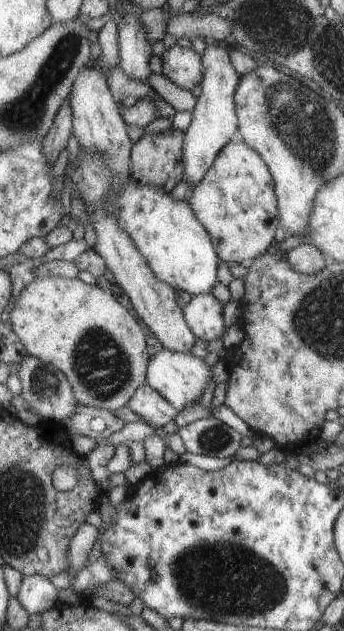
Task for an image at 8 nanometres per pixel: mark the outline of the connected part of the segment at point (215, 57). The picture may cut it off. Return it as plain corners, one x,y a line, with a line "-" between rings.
226,44
215,46
208,45
202,52
202,66
204,66
204,78
201,82
200,97
197,98
193,110
190,126
184,133
184,146
182,159
184,162
184,174
182,179
188,184
187,198
206,172
223,146
238,137
238,118
234,102
234,93
238,88
241,75
236,72
229,57

